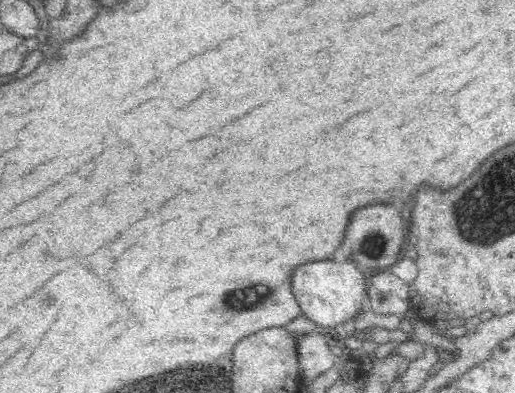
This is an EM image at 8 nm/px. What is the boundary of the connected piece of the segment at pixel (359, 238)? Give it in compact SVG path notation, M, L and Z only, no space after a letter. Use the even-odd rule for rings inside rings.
M376 204L354 212L341 248L348 261L355 263L363 271L373 272L387 270L389 266L396 264L405 243L402 214L396 212L394 206Z

